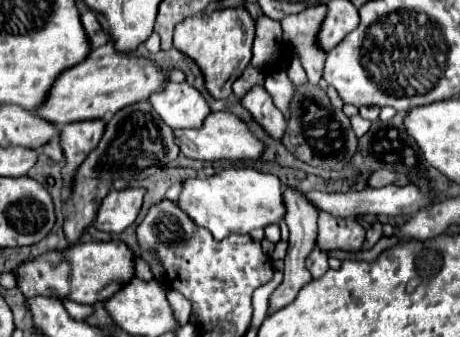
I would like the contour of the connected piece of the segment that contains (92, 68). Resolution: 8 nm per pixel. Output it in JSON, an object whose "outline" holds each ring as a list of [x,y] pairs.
{"outline":[[[106,43],[104,47],[90,51],[90,55],[76,67],[62,71],[56,77],[56,83],[52,83],[52,91],[48,91],[48,103],[34,113],[40,115],[40,119],[48,119],[48,123],[56,123],[56,127],[72,121],[102,119],[138,99],[148,99],[154,91],[160,91],[166,81],[166,75],[154,67],[154,63],[140,57],[120,55],[112,43]]]}

